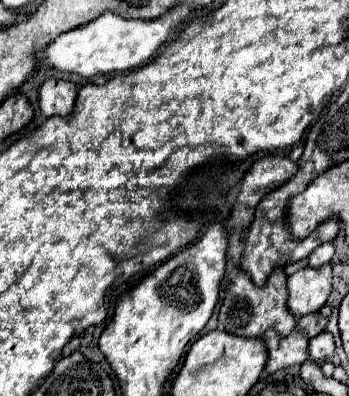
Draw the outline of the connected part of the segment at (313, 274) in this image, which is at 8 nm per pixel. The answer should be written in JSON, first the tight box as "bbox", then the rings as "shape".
{"bbox":[288,264,332,318],"shape":[[[324,264],[320,268],[310,268],[310,266],[302,268],[302,270],[288,276],[288,310],[296,318],[318,312],[324,306],[324,302],[328,300],[330,292],[332,292],[332,268],[330,268],[330,264]]]}

